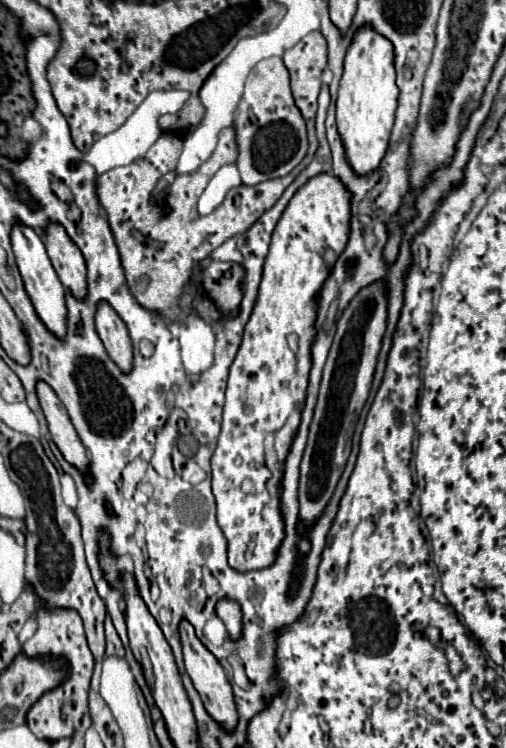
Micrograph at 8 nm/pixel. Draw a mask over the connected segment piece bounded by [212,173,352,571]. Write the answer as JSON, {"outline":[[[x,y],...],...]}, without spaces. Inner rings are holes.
{"outline":[[[320,173],[312,177],[302,189],[298,189],[290,199],[272,233],[258,301],[244,329],[238,355],[230,367],[222,431],[218,437],[218,447],[212,455],[212,491],[218,505],[218,525],[228,541],[228,563],[238,571],[258,571],[270,567],[276,561],[282,539],[286,537],[280,503],[284,461],[290,453],[290,441],[294,441],[298,433],[302,407],[306,403],[308,375],[312,369],[310,347],[316,335],[314,323],[318,315],[318,291],[328,279],[350,237],[351,197],[350,191],[346,191],[346,185],[336,175]],[[292,335],[298,337],[298,345],[294,347],[290,345]],[[244,481],[252,483],[250,491],[242,489]]]}

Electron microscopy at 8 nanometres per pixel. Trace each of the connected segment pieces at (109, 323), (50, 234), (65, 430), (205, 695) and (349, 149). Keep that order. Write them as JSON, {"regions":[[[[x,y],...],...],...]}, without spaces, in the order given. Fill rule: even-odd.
{"regions":[[[[106,301],[96,307],[96,331],[112,361],[128,373],[132,367],[132,341],[124,321]]],[[[48,223],[44,245],[62,285],[68,287],[74,297],[82,299],[86,295],[86,263],[76,243],[66,235],[60,223]]],[[[44,381],[36,383],[36,393],[38,393],[40,407],[44,411],[44,417],[48,421],[52,441],[58,445],[62,455],[72,465],[76,465],[80,471],[86,471],[86,467],[88,467],[86,449],[84,449],[84,445],[82,445],[82,441],[80,441],[64,405],[62,405],[62,401],[56,397],[52,387]]],[[[182,619],[180,625],[178,625],[178,631],[180,631],[180,641],[182,641],[182,649],[184,649],[184,665],[186,665],[186,671],[196,687],[196,691],[200,693],[202,701],[204,701],[204,707],[206,711],[226,729],[226,731],[232,731],[238,723],[238,713],[236,713],[236,705],[234,705],[234,697],[232,697],[232,687],[230,687],[230,681],[222,669],[222,665],[218,663],[218,659],[204,647],[204,643],[196,637],[194,633],[194,627],[190,621]]],[[[358,27],[344,57],[344,75],[336,101],[336,123],[346,147],[346,157],[358,175],[374,171],[388,147],[394,113],[398,107],[394,47],[372,27]]]]}

